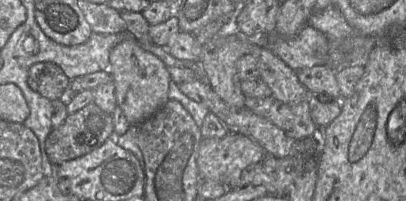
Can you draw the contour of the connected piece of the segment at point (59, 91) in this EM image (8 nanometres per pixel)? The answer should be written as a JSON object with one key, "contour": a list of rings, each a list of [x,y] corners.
{"contour":[[[38,62],[29,68],[27,84],[31,90],[54,101],[66,99],[70,92],[70,79],[62,69],[51,62]]]}

